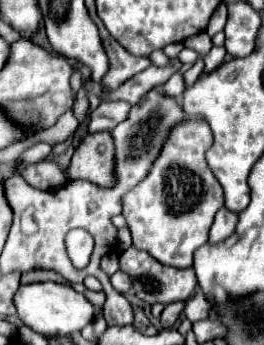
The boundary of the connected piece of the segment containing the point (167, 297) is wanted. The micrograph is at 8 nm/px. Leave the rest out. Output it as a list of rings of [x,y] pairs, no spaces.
[[[129,246],[127,250],[121,252],[119,264],[121,264],[121,270],[131,276],[133,290],[135,290],[137,298],[141,298],[141,300],[145,300],[149,304],[183,302],[183,300],[191,298],[195,288],[197,288],[197,276],[193,272],[193,268],[173,268],[173,266],[159,264],[153,256],[149,256],[143,250],[137,250],[135,246]]]

